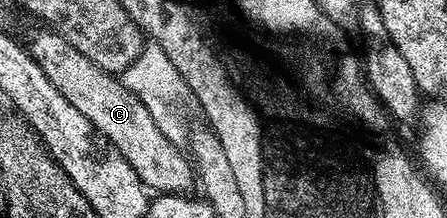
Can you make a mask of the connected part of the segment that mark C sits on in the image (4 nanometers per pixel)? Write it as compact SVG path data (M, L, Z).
M52 29L38 31L28 43L33 58L41 67L48 81L61 95L124 155L142 184L160 195L168 193L189 194L194 187L194 167L182 155L182 149L168 140L157 127L156 121L144 106L141 97L135 95L115 74L104 72L83 52L76 50L63 36Z

